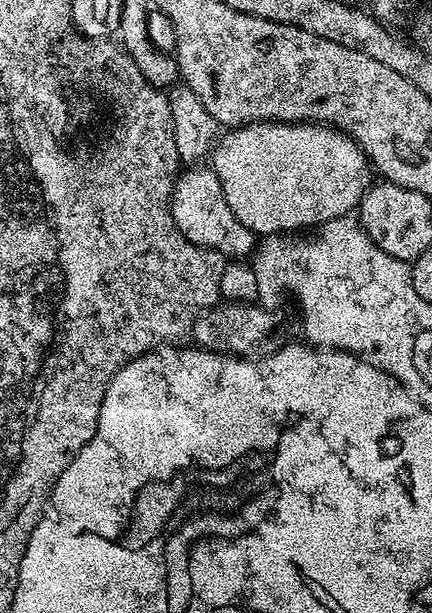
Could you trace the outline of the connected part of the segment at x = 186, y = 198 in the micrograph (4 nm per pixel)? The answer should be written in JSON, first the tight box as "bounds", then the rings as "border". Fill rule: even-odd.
{"bounds":[171,167,256,259],"border":[[[189,167],[176,178],[172,188],[171,214],[187,241],[214,252],[243,259],[254,252],[256,236],[237,219],[225,199],[221,183],[212,168]]]}

